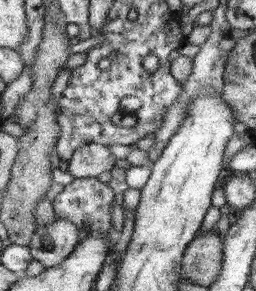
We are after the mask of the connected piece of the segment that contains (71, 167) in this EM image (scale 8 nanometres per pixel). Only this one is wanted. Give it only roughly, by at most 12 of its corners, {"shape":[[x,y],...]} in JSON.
{"shape":[[85,144],[63,168],[75,178],[97,178],[115,168],[108,146]]}

